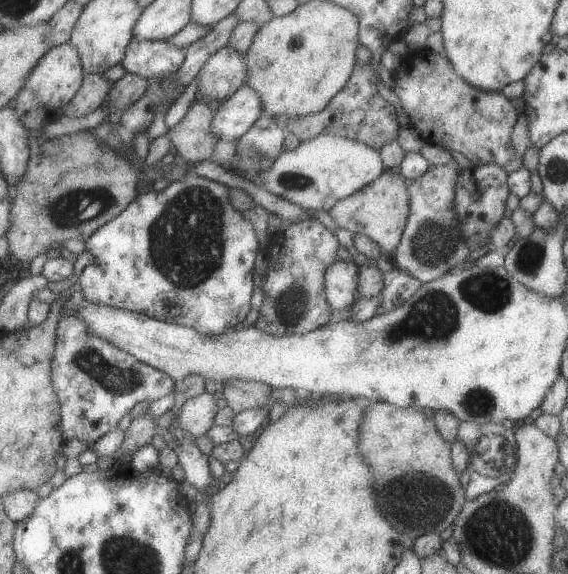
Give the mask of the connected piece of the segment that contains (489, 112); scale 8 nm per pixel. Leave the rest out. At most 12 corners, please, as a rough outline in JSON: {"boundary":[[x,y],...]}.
{"boundary":[[409,52],[393,89],[426,143],[509,174],[520,116],[443,53]]}

